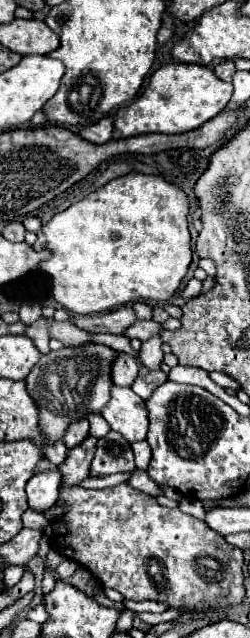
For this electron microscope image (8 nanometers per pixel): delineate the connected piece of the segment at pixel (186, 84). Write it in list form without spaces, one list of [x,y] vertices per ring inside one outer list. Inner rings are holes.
[[[167,64],[153,72],[145,92],[127,106],[121,106],[113,122],[113,138],[129,138],[149,132],[183,134],[199,128],[221,114],[231,100],[231,84],[215,76],[209,66],[201,64]]]

